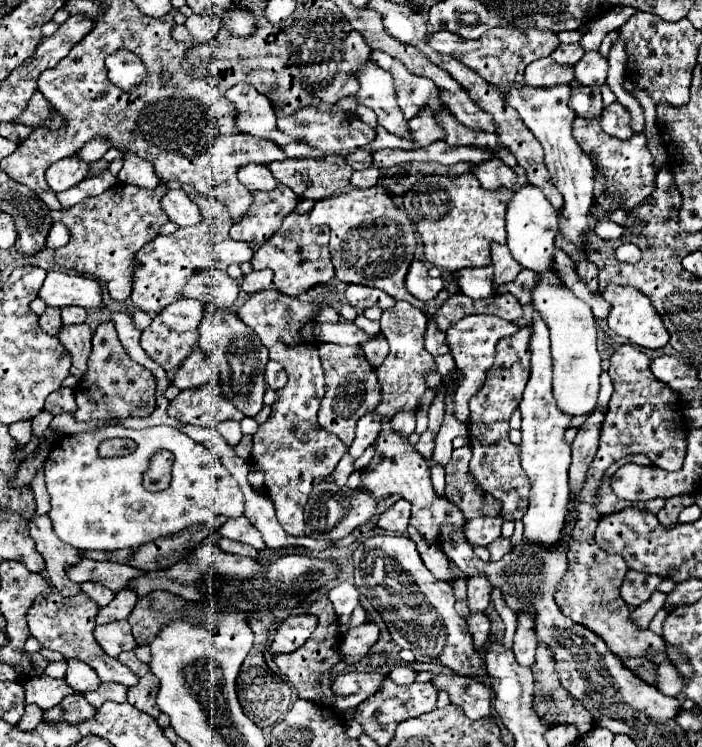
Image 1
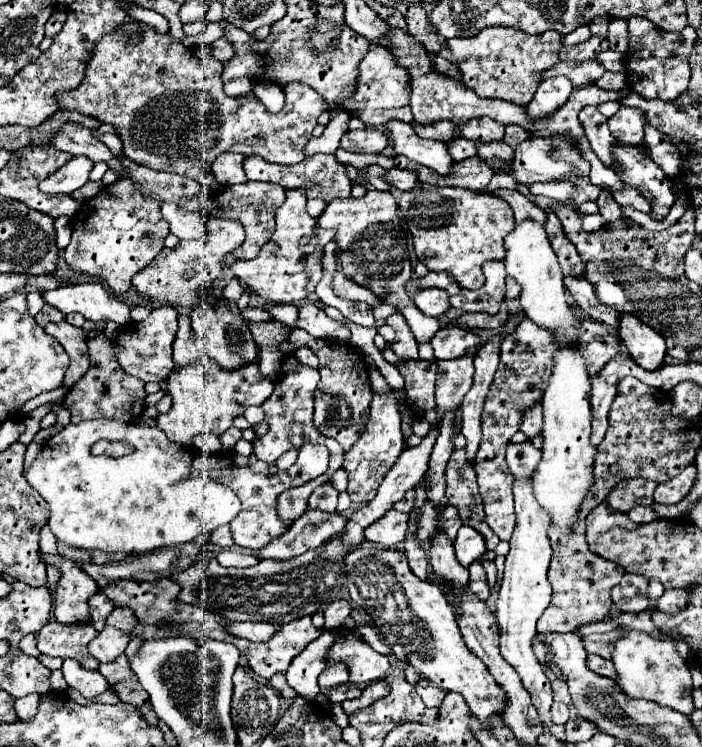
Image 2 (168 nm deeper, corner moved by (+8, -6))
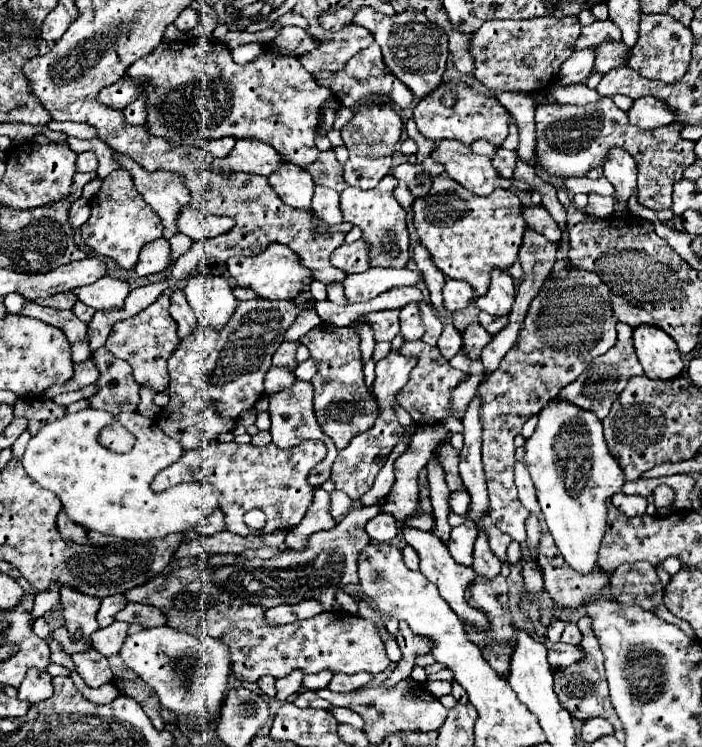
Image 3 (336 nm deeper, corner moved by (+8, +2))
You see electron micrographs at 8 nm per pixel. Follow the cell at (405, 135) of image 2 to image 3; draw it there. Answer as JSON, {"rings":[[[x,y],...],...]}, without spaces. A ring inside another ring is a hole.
{"rings":[[[434,140],[434,150],[430,158],[444,164],[448,176],[472,194],[488,196],[496,188],[512,188],[512,180],[498,176],[488,156],[472,154],[462,142]]]}

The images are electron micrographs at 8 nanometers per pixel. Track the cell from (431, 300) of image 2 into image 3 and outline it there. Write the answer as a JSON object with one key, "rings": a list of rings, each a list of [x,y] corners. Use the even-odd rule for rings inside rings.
{"rings":[[[448,278],[444,284],[444,290],[442,290],[442,296],[444,296],[444,308],[448,312],[456,312],[456,310],[462,310],[464,306],[468,306],[472,296],[476,296],[476,294],[474,294],[472,286],[468,286],[466,282]]]}

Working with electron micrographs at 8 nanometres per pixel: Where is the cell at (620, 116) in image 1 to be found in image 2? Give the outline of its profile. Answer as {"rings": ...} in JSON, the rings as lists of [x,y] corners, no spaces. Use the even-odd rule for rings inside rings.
{"rings":[[[620,108],[610,120],[608,126],[612,130],[612,136],[616,142],[622,144],[640,144],[644,138],[644,126],[646,126],[646,116],[638,108]]]}

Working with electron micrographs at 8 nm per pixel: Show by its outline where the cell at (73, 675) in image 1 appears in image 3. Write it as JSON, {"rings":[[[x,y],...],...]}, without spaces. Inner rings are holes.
{"rings":[[[90,648],[88,652],[82,652],[82,654],[72,654],[72,660],[74,660],[76,672],[82,676],[82,680],[90,688],[98,688],[106,682],[112,682],[108,658],[100,656],[94,648]]]}

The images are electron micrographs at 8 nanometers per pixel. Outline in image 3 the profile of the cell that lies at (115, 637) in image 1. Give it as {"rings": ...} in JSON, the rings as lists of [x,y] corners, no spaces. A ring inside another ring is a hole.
{"rings":[[[112,622],[110,626],[96,630],[96,632],[90,636],[92,648],[96,648],[96,650],[98,650],[100,654],[104,654],[104,656],[118,654],[120,648],[122,648],[122,644],[124,644],[128,626],[130,626],[130,624],[126,624],[126,622]]]}

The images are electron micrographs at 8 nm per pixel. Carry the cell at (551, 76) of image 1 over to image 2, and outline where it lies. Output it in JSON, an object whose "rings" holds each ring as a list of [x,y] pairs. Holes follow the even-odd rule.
{"rings":[[[590,58],[590,60],[584,60],[584,62],[566,60],[566,62],[560,62],[556,68],[544,72],[544,78],[564,74],[564,76],[568,76],[568,78],[572,80],[572,84],[574,84],[576,88],[580,88],[580,86],[594,84],[604,72],[606,72],[606,68],[604,68],[596,58]]]}

